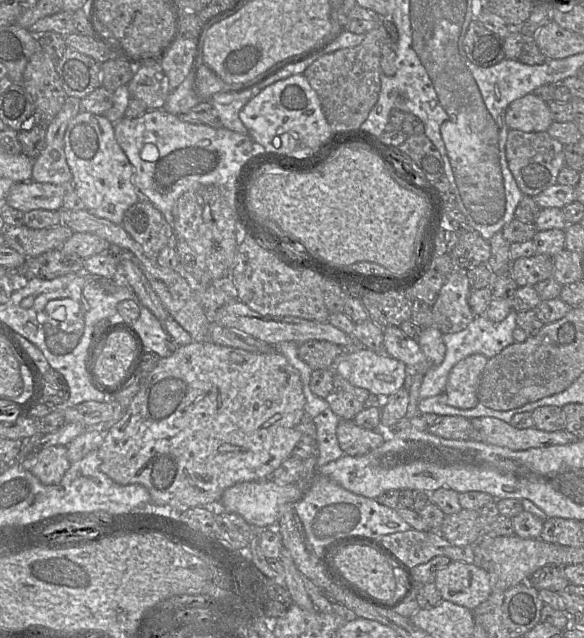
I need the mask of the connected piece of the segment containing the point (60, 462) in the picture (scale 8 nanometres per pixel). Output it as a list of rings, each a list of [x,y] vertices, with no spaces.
[[[49,446],[40,450],[28,460],[28,469],[44,485],[58,484],[71,462],[67,456],[67,446]]]

